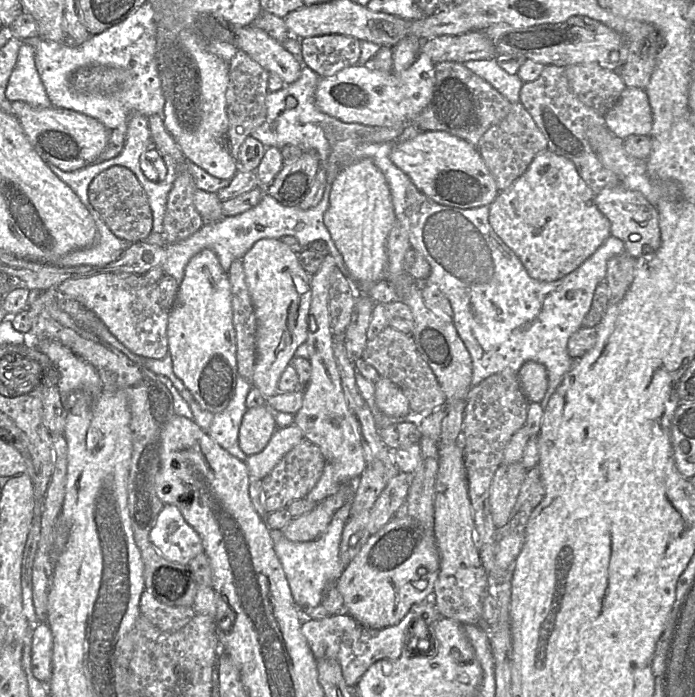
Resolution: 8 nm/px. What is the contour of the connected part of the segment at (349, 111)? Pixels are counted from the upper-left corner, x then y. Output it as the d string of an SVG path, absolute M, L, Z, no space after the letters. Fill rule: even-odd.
M419 52L414 62L402 72L382 72L369 65L356 64L332 76L321 77L315 102L322 112L345 123L403 128L412 124L429 104L434 86L435 65L427 54Z

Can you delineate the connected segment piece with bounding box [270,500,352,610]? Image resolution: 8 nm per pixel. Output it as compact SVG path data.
M352 500L339 508L325 532L306 542L288 540L280 529L270 529L273 547L285 572L294 602L299 610L314 608L321 604L323 590L332 581L337 581L346 566L340 560L339 549L344 527L351 517Z

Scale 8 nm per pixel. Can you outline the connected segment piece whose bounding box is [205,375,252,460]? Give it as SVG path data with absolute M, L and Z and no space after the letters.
M238 375L232 399L223 411L214 414L210 427L205 431L221 447L240 460L248 457L239 446L239 430L247 411L246 397L251 387L249 381Z

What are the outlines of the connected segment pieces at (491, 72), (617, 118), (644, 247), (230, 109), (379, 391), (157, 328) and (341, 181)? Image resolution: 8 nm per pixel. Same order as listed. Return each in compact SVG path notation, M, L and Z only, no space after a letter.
M495 58L470 60L463 64L487 81L511 104L520 102L520 90L524 82L517 74L509 74L503 70Z
M626 87L603 120L609 131L622 140L630 135L650 136L653 117L645 90Z
M621 184L604 188L594 196L598 210L608 219L610 233L625 245L625 251L637 259L655 253L661 245L659 218L656 207L640 192L627 189Z
M237 49L229 62L229 82L226 91L226 112L229 122L229 144L232 156L237 160L239 150L251 132L266 119L266 95L270 72L254 61L244 51Z
M380 377L374 384L375 403L381 412L396 418L406 417L411 413L408 398L395 383Z
M98 272L87 277L67 279L54 290L59 297L74 299L94 313L131 352L141 357L162 359L169 353L169 311L161 306L158 283L134 288L122 276L130 274L132 273Z
M361 158L342 168L332 183L324 224L355 283L374 284L384 280L387 238L396 223L390 188L373 160Z

